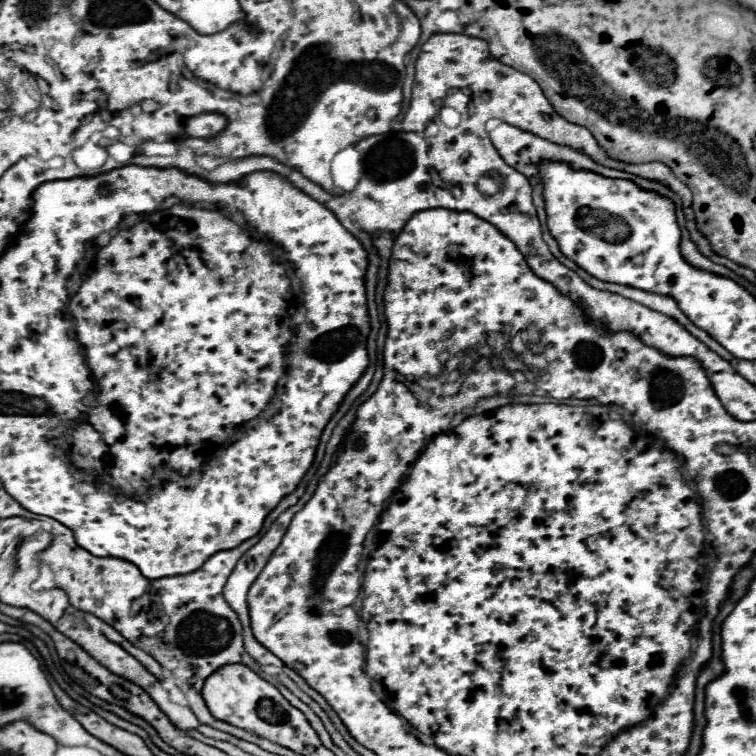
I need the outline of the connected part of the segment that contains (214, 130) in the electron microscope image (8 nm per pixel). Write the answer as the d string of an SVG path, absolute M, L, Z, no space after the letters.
M200 114L186 120L186 136L208 138L216 136L226 126L226 118L220 114Z

